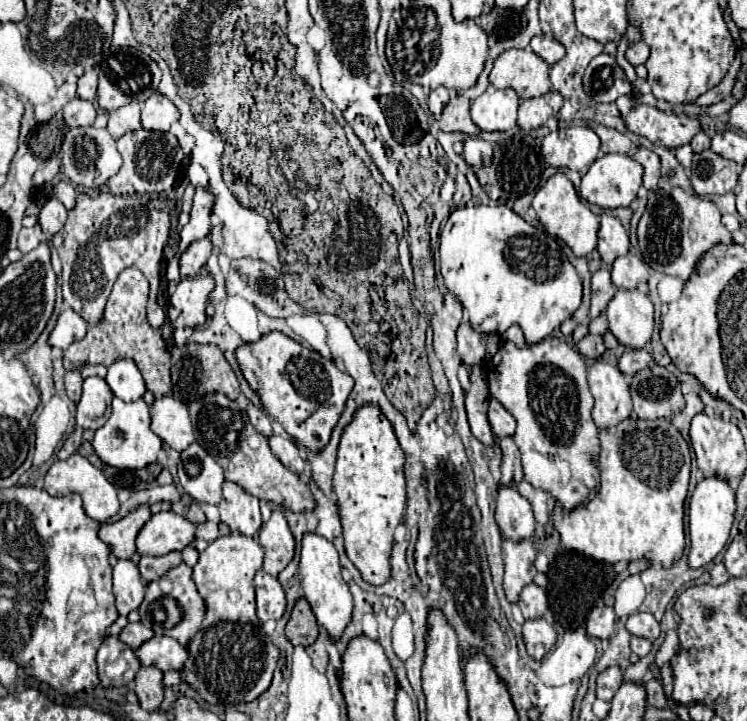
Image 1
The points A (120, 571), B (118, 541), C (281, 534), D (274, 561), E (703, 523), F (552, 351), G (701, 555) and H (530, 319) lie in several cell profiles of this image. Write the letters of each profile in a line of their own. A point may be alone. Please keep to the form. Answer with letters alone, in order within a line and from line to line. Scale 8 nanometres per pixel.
A
B
C D
E G
F
H

